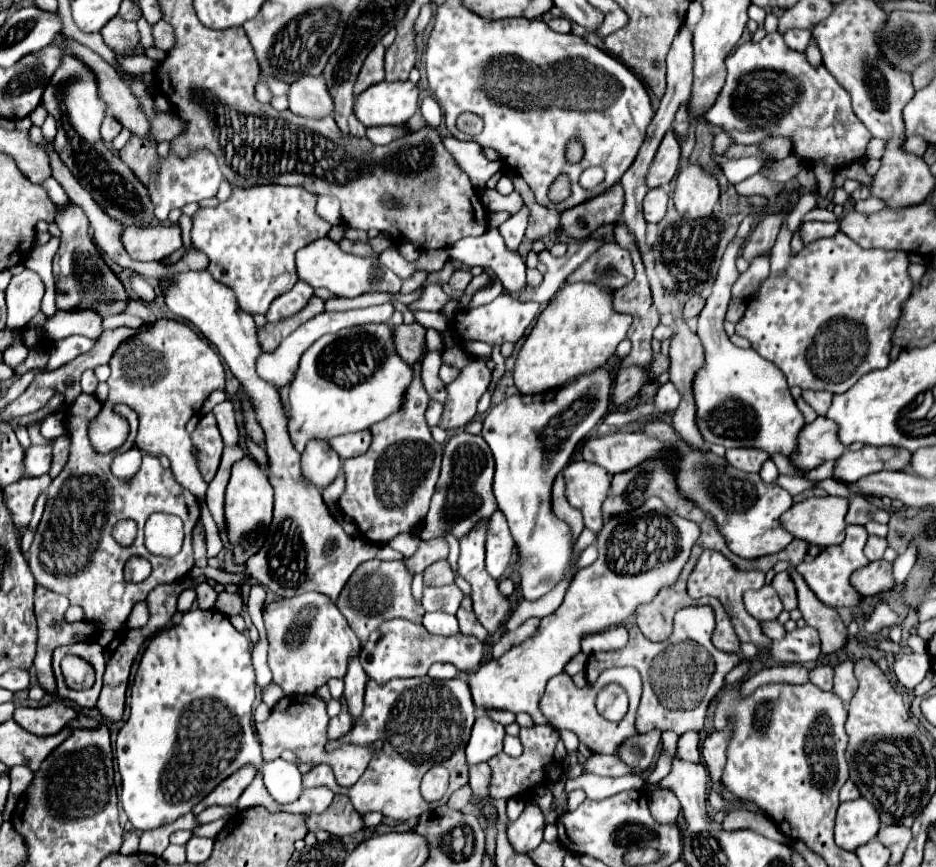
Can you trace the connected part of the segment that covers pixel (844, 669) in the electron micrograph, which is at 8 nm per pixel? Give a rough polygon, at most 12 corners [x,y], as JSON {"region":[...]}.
{"region":[[853,661],[835,665],[833,693],[847,705],[857,691]]}

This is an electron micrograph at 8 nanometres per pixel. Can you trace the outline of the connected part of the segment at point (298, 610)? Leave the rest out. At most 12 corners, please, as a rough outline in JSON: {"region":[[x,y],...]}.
{"region":[[325,595],[265,605],[285,695],[343,679],[357,635]]}

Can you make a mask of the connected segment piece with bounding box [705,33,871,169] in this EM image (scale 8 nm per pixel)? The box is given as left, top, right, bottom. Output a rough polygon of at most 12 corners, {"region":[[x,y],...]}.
{"region":[[783,35],[739,45],[705,113],[807,165],[867,157],[849,93]]}

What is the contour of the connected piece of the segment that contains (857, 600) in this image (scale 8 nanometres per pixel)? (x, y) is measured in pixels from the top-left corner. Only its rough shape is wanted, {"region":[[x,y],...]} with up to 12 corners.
{"region":[[865,527],[797,565],[829,607],[861,607],[851,575],[869,561]]}

